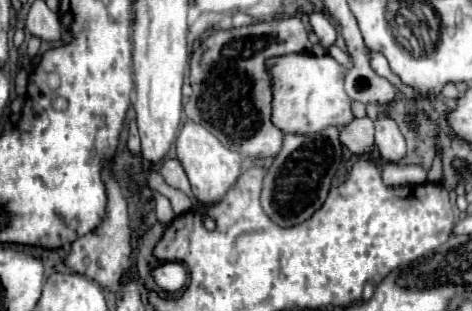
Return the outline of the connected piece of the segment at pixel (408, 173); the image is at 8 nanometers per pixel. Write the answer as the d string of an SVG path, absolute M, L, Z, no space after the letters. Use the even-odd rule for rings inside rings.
M381 161L379 169L385 175L385 183L389 187L401 187L401 185L421 185L425 183L427 171L419 165L391 165Z

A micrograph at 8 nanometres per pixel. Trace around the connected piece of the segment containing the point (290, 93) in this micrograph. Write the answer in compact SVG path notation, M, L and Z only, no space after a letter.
M289 53L285 57L271 57L267 61L267 69L273 81L273 125L277 125L283 133L319 133L331 125L347 125L355 119L351 111L351 99L345 93L345 67L337 63L331 55L315 55L315 53Z

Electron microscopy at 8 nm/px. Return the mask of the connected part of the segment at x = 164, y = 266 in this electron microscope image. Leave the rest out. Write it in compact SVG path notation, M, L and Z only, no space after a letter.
M159 263L153 271L153 279L163 291L173 293L173 291L185 287L187 271L183 269L181 263Z

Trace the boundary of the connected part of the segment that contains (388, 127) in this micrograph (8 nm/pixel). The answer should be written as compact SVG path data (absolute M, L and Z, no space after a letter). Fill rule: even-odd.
M383 113L375 121L375 143L377 143L379 153L385 161L397 163L407 155L405 137L401 135L397 123Z

